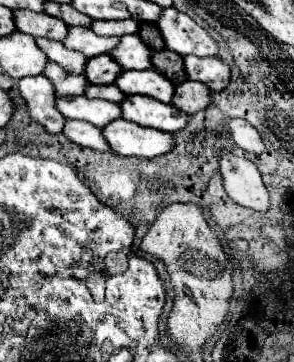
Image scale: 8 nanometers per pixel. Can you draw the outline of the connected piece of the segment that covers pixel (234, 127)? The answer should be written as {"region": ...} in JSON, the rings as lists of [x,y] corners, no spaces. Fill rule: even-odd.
{"region":[[[228,119],[226,123],[230,139],[242,149],[242,151],[252,151],[252,153],[262,153],[264,143],[258,135],[258,131],[244,119]]]}

